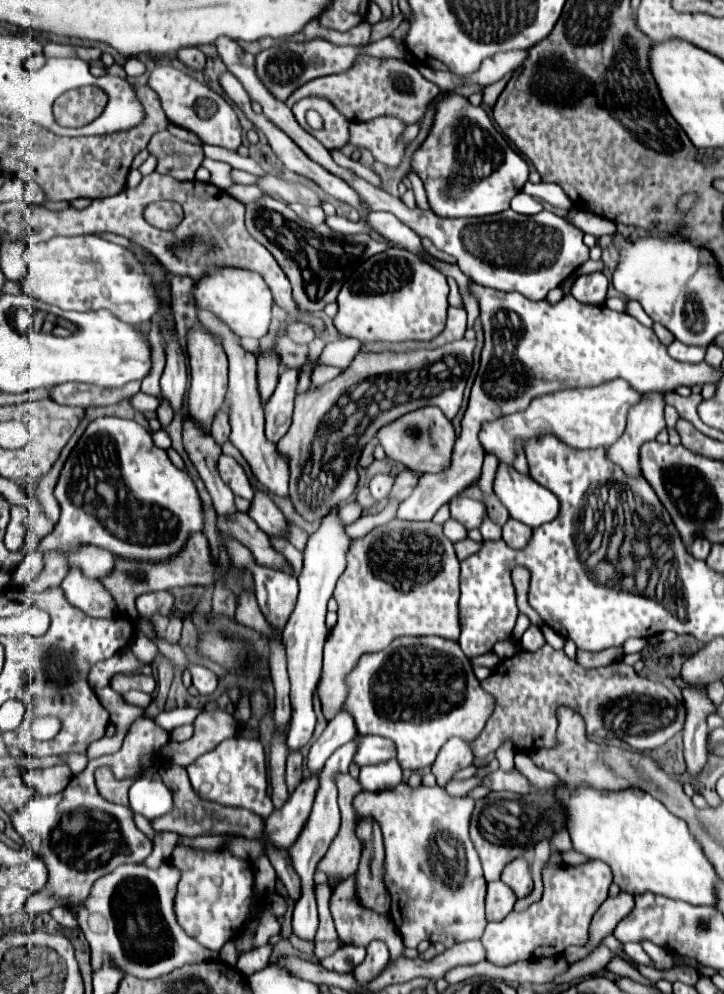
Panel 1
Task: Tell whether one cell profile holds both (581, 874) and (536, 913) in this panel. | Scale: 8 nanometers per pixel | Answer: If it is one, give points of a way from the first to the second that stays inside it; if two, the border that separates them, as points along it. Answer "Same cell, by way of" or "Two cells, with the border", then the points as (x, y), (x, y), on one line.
Same cell, by way of (557, 894)

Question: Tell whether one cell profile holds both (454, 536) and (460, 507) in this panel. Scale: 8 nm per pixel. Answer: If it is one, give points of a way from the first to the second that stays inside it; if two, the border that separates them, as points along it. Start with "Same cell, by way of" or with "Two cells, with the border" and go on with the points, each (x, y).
Two cells, with the border (451, 517), (453, 517), (456, 521), (461, 522), (461, 524), (463, 524), (463, 526), (466, 526), (468, 530)

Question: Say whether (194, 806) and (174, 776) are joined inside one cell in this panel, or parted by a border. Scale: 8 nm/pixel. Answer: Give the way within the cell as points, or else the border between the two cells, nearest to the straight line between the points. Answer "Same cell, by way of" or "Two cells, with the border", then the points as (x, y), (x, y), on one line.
Same cell, by way of (184, 791)

